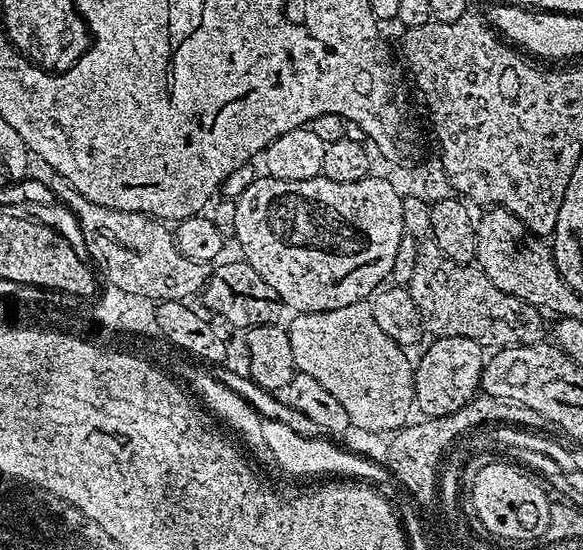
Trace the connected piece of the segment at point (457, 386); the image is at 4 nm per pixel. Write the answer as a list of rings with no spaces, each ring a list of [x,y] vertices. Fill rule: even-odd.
[[[464,336],[434,338],[414,366],[414,400],[419,415],[426,418],[448,416],[463,408],[479,393],[482,384],[484,348]]]

